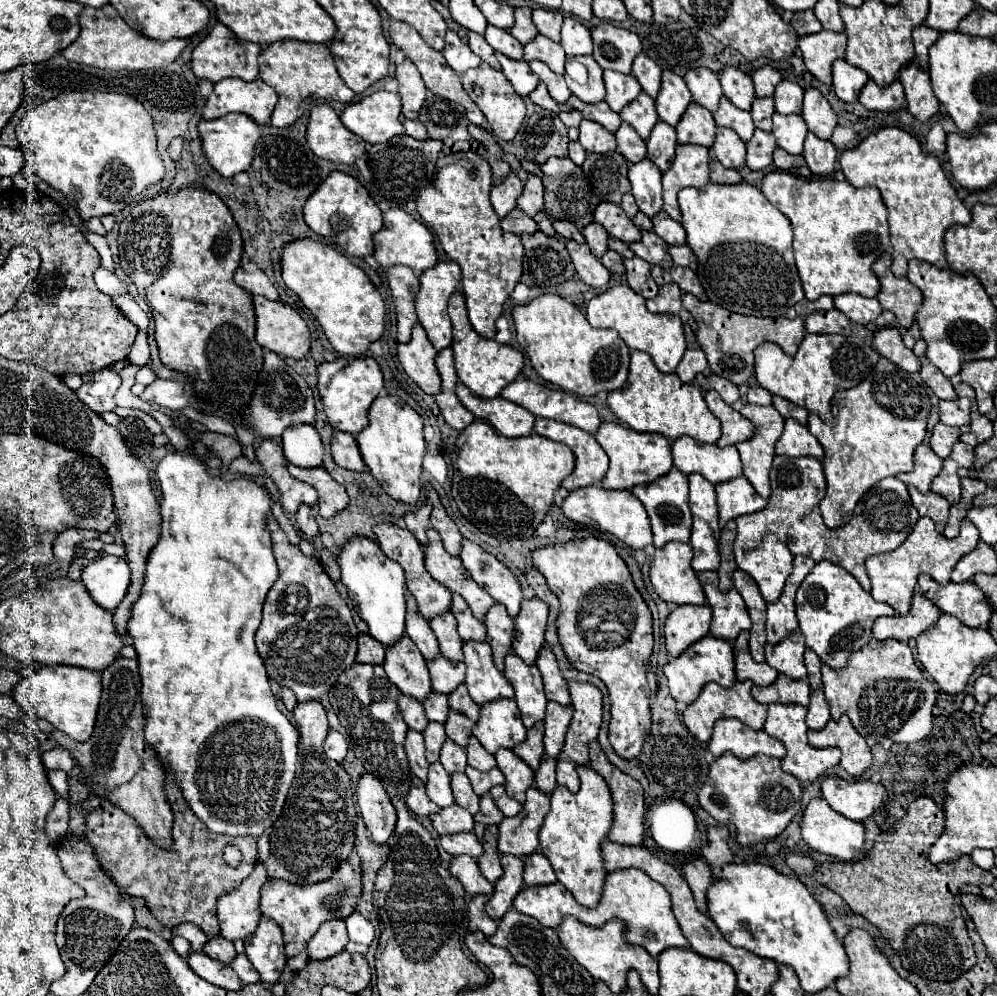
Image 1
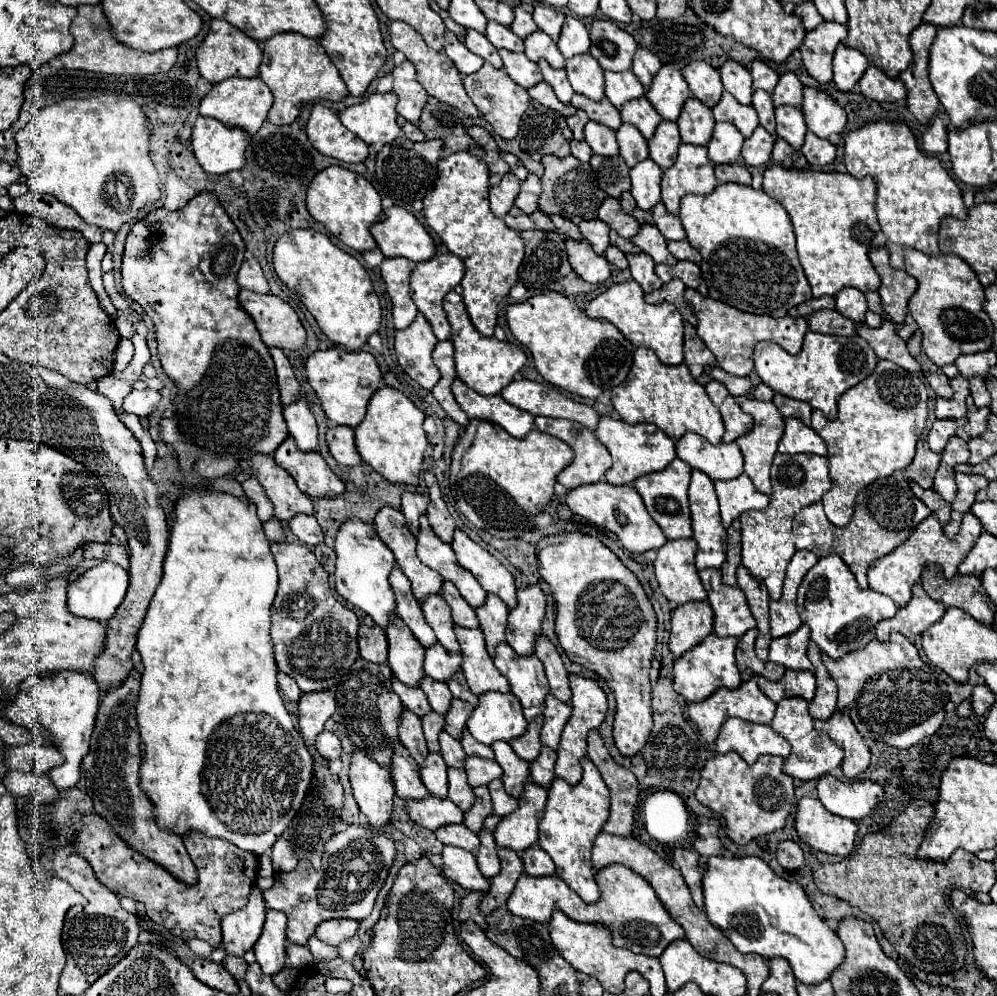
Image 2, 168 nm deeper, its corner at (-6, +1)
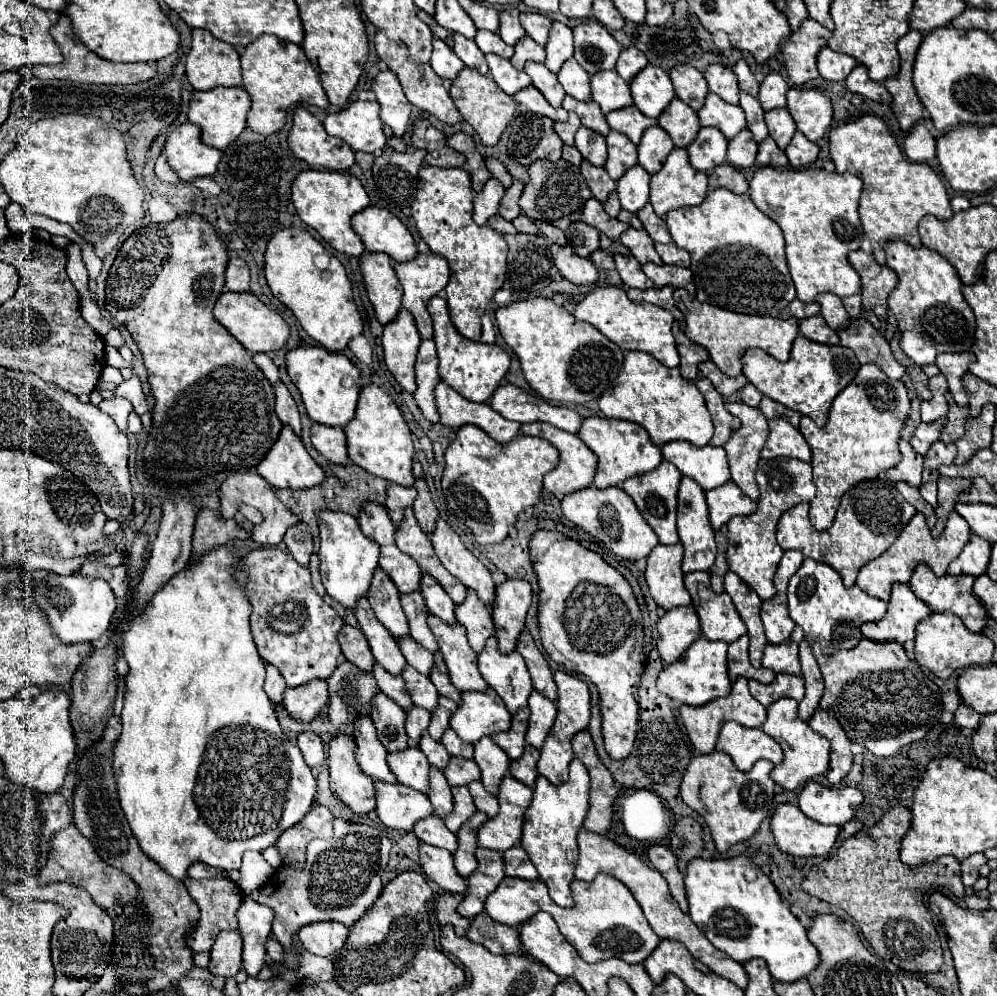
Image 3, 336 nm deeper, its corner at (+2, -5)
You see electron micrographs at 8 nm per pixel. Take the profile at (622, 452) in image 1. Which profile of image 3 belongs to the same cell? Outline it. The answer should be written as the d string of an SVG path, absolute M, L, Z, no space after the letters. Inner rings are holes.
M587 417L583 419L583 425L577 433L581 441L597 455L599 465L593 479L593 485L597 489L605 489L611 485L621 485L627 477L633 477L637 473L645 473L647 469L655 469L661 461L661 449L651 443L647 431L643 431L639 425L623 419L607 419L607 417Z

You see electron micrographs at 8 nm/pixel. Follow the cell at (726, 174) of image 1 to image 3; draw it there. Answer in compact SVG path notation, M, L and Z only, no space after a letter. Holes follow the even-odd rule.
M727 163L713 169L713 173L709 175L709 185L711 185L711 189L725 187L725 189L737 193L737 195L749 191L749 183L747 183L745 175L739 169L735 169L733 165L727 165Z

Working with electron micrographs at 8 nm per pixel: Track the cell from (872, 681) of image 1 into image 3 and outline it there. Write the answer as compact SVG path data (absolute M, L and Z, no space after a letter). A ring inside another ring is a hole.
M861 639L849 651L823 655L819 643L813 645L825 681L821 707L831 709L847 737L877 757L891 757L901 747L923 739L935 717L943 713L939 687L905 655L899 643L875 643Z

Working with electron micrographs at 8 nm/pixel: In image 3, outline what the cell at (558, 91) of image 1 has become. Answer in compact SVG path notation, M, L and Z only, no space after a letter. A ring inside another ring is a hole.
M525 63L525 73L531 77L533 87L537 87L553 107L561 107L565 91L555 73L551 73L543 63Z

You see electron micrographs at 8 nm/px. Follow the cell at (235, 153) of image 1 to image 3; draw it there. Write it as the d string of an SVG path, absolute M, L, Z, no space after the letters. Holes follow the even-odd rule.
M193 123L175 127L165 141L163 153L169 167L175 169L175 173L183 181L215 175L221 157L221 151L201 141L201 131Z

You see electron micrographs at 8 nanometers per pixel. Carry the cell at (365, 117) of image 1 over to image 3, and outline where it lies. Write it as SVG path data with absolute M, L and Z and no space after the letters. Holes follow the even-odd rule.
M353 101L345 109L327 115L323 125L329 135L343 139L353 151L381 153L381 149L385 147L385 141L387 141L383 135L383 123L379 121L379 103L377 101Z

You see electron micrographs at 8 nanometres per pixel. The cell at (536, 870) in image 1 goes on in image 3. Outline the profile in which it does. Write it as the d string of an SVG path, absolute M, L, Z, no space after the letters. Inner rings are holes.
M515 845L503 853L505 875L519 879L537 879L537 869L521 845Z

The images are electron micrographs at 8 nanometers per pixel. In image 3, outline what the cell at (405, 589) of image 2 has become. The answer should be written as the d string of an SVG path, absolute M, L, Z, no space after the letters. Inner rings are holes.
M381 567L373 571L373 579L367 591L367 599L379 623L393 635L405 637L407 635L407 617L403 617L403 609L399 605L399 591L393 581L389 581L387 573Z

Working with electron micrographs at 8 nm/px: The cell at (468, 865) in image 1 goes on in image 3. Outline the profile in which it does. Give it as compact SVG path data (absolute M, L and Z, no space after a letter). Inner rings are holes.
M419 843L419 863L425 871L425 875L435 881L441 889L451 893L465 893L465 879L455 873L455 867L451 865L451 853L439 847L431 847L427 843Z

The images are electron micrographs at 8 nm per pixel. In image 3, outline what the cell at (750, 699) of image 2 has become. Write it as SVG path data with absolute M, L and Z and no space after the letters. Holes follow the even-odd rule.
M739 677L731 689L731 693L727 697L721 697L721 699L715 699L703 707L691 707L691 705L681 705L681 719L685 723L685 729L687 729L687 735L691 739L691 745L701 751L701 753L713 753L715 749L715 743L717 743L717 735L723 727L723 723L727 721L737 721L745 727L763 727L765 723L765 707L753 699L753 695L749 693L749 687L747 687L747 679L745 677Z

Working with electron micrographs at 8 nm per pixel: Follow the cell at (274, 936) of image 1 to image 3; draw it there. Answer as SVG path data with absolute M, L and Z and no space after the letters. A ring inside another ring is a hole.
M245 897L239 911L237 923L243 939L243 969L249 977L255 977L265 963L265 941L271 933L271 909Z

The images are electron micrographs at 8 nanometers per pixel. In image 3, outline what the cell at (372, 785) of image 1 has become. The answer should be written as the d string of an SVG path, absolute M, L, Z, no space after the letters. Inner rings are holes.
M345 733L335 735L327 743L329 787L353 813L365 815L375 809L375 783L359 769L353 743L353 737Z

